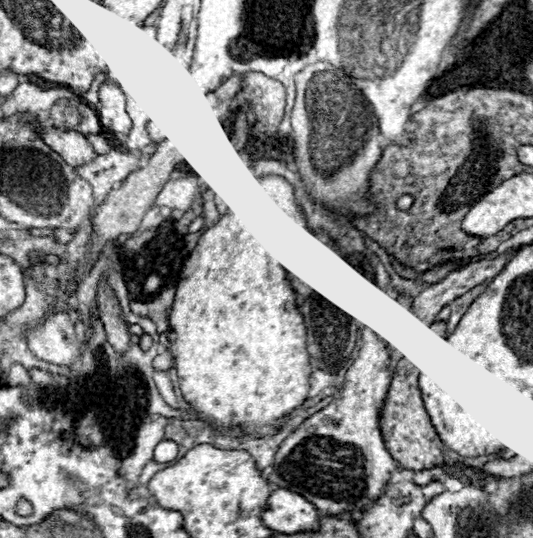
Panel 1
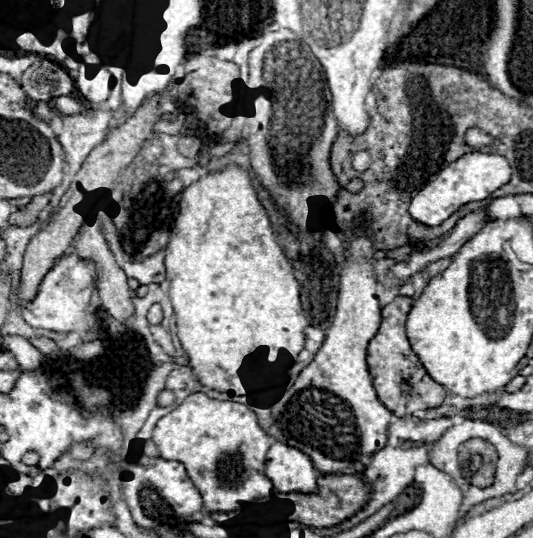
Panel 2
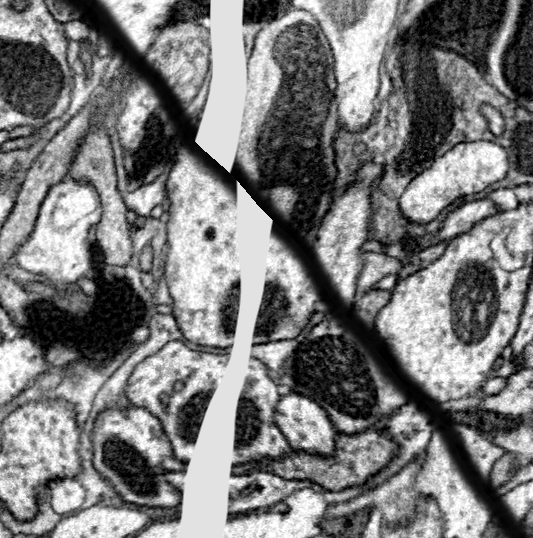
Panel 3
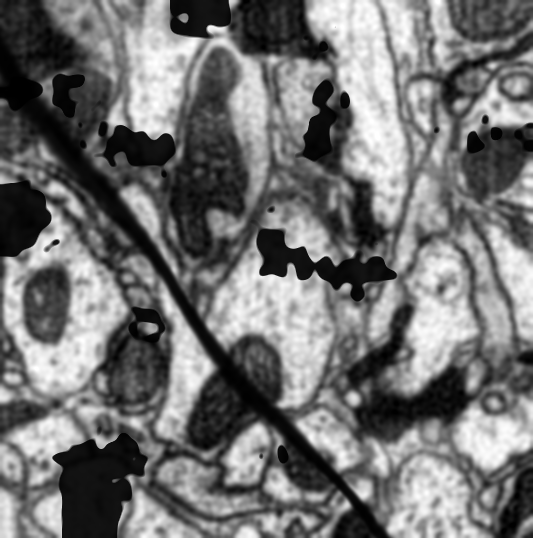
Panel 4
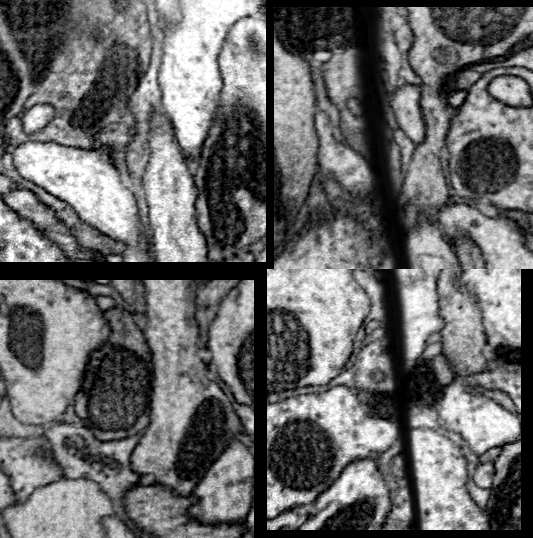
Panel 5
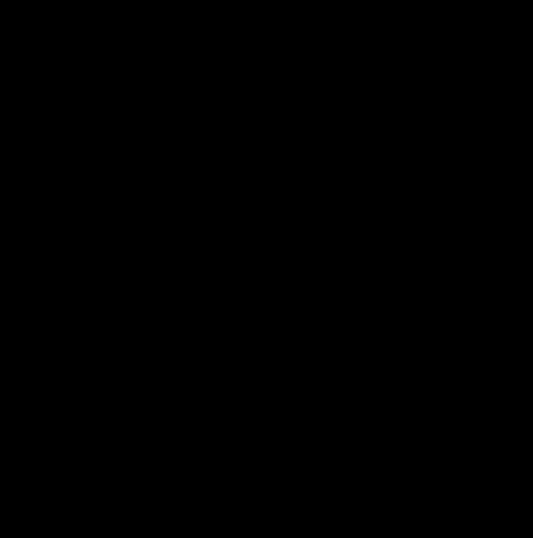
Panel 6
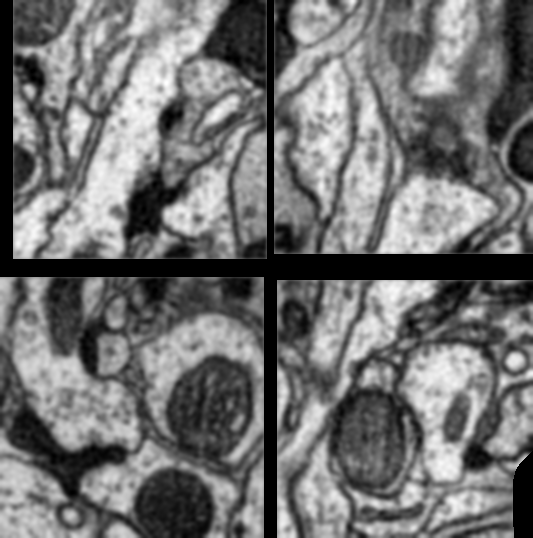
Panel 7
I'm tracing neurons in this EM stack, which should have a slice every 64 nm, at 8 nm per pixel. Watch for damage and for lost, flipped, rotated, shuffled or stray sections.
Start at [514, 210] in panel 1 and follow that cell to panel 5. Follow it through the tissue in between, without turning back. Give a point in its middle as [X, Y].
[83, 177]

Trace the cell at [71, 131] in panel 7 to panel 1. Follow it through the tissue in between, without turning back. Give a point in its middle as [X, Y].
[114, 117]

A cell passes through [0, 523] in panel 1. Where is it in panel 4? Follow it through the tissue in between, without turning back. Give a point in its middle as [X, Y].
[488, 498]

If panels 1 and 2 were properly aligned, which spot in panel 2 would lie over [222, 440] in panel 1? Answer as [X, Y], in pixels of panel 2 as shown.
[219, 389]

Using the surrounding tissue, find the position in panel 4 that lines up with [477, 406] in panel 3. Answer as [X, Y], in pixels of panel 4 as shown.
[33, 396]

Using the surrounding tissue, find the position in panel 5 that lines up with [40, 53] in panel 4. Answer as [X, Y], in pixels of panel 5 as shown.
[75, 26]

